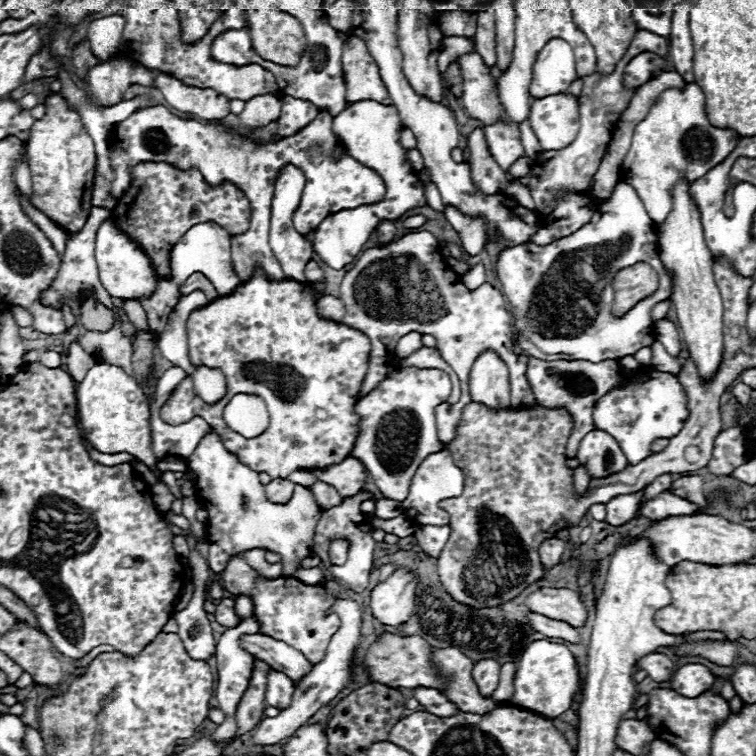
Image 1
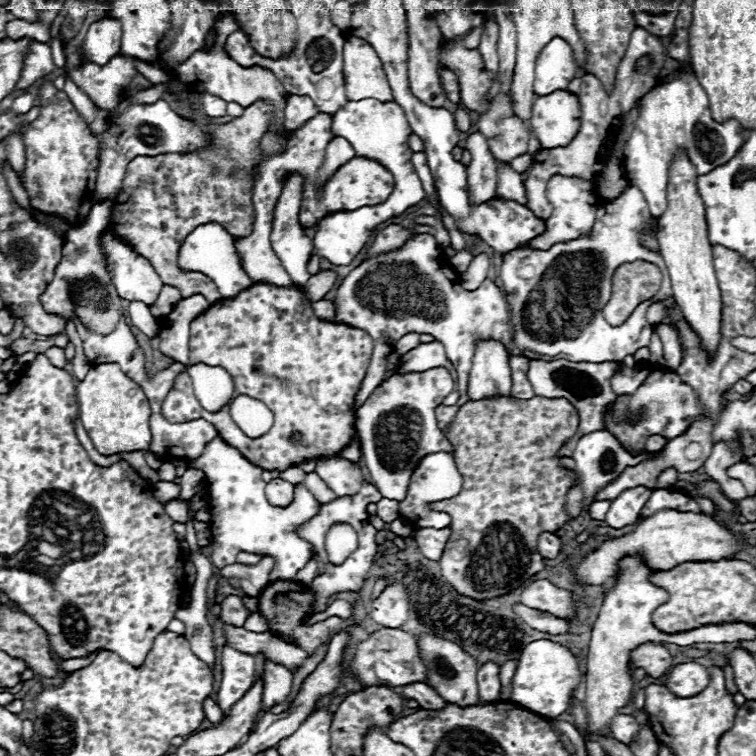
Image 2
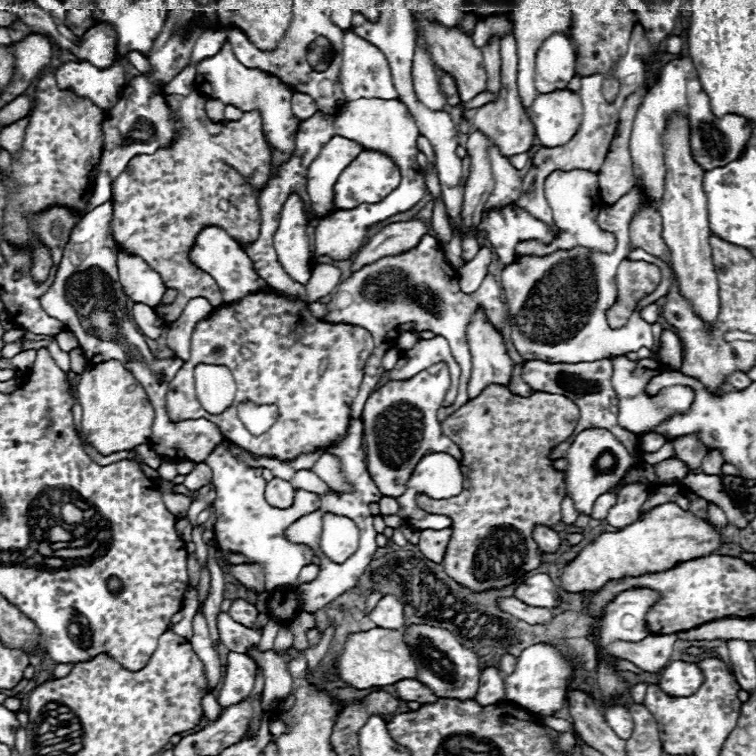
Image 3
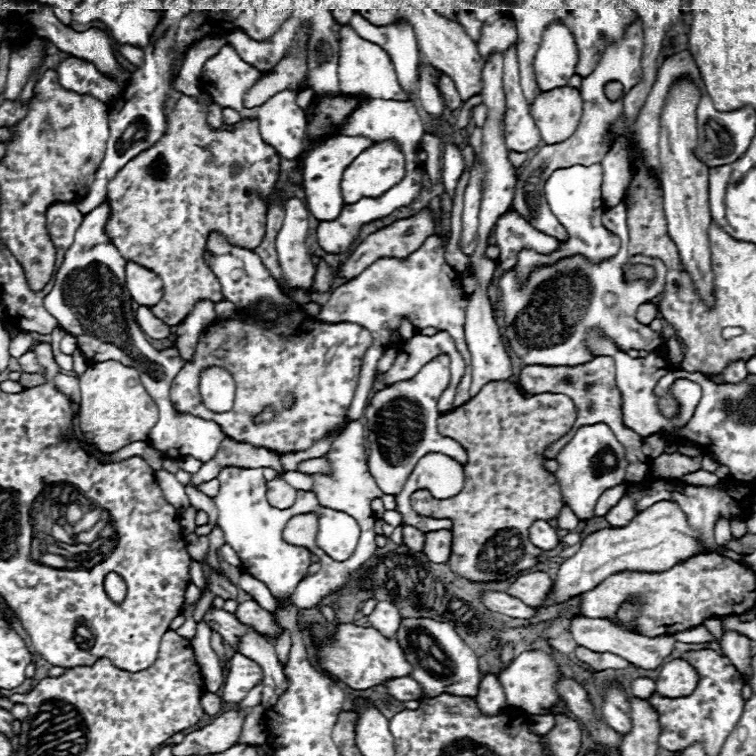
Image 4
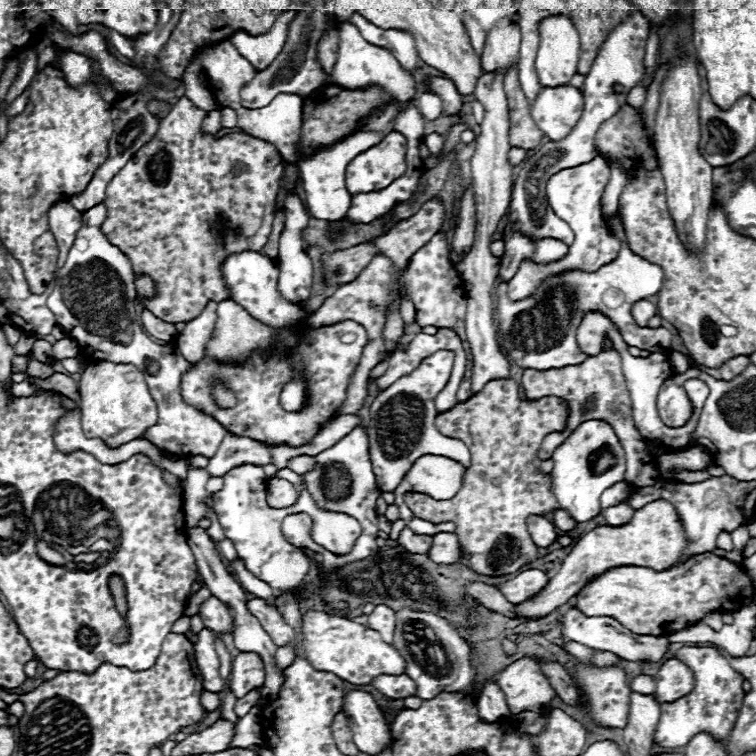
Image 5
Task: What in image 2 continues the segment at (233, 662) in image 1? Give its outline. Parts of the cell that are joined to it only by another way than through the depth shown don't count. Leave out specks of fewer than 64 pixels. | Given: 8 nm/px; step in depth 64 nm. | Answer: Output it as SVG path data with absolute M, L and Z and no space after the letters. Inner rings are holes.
M253 613L247 618L243 627L250 631L264 632L268 630L266 619L259 613ZM228 642L222 646L222 680L216 702L228 716L230 708L248 692L254 682L254 656L234 650Z

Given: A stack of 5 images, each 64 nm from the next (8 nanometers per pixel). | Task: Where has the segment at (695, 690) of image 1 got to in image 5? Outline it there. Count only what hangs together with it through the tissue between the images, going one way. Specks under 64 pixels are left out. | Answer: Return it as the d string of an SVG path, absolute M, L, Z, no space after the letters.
M678 658L666 660L654 676L656 682L656 700L658 702L672 702L692 692L694 688L694 674L692 670L682 664Z

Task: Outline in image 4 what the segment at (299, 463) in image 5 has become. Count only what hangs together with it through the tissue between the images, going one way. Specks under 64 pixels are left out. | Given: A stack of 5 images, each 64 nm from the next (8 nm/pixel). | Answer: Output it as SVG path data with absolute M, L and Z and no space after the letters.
M314 458L314 460L306 460L298 466L300 472L308 472L308 474L326 474L330 472L330 462L326 458Z

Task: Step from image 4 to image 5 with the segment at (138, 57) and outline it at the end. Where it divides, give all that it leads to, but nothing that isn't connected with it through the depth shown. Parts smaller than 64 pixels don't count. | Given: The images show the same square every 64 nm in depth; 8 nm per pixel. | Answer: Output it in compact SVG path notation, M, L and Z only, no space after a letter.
M110 32L108 40L110 40L110 44L112 44L122 56L126 56L126 58L130 58L130 60L136 56L136 52L134 52L134 48L132 48L132 42L130 42L128 38L120 36L118 32Z

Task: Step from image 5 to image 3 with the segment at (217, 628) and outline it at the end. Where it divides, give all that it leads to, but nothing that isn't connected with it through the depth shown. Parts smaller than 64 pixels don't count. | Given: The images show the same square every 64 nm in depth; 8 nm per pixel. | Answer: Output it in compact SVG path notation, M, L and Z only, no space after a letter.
M220 612L218 614L218 630L220 630L222 644L228 650L242 652L242 654L248 652L252 646L258 646L260 638L262 638L260 632L234 622L226 612Z

